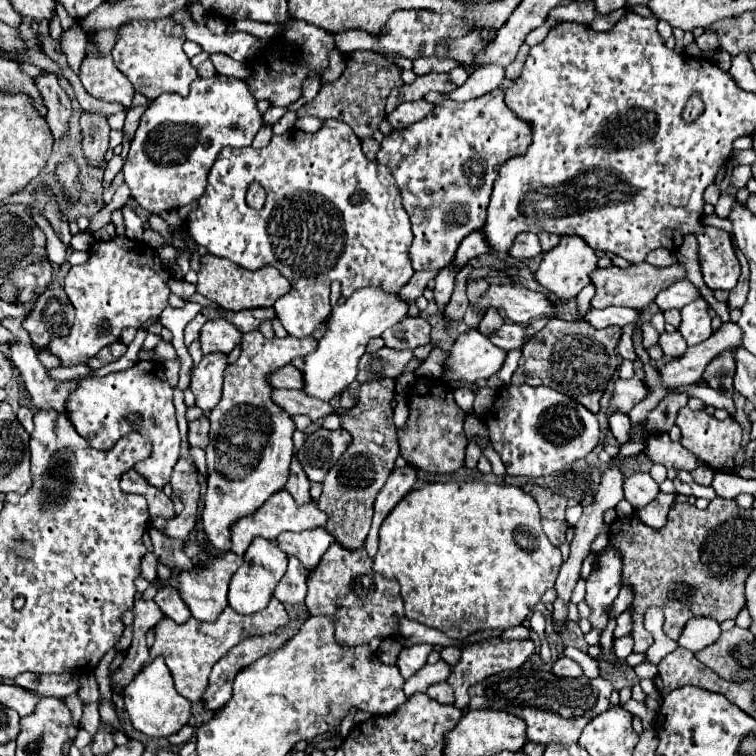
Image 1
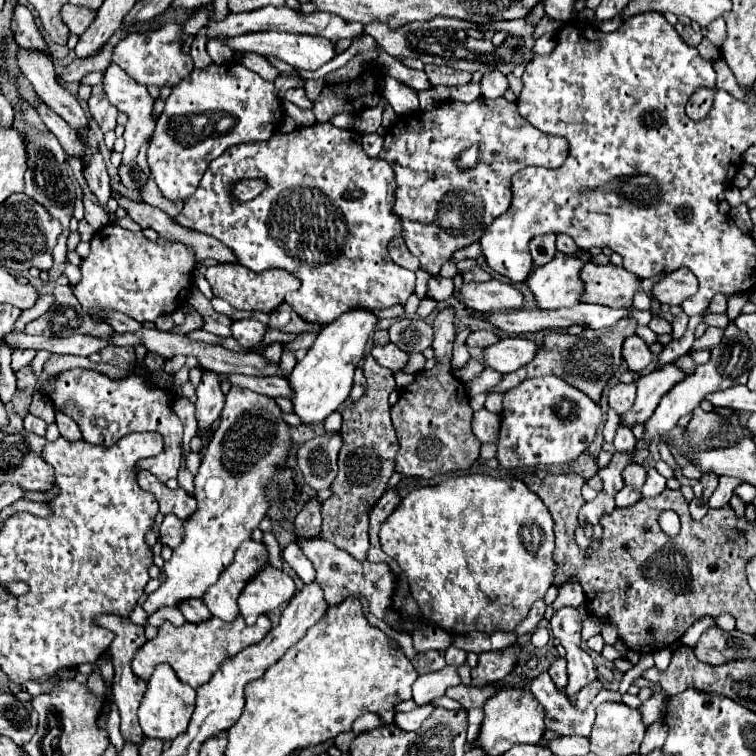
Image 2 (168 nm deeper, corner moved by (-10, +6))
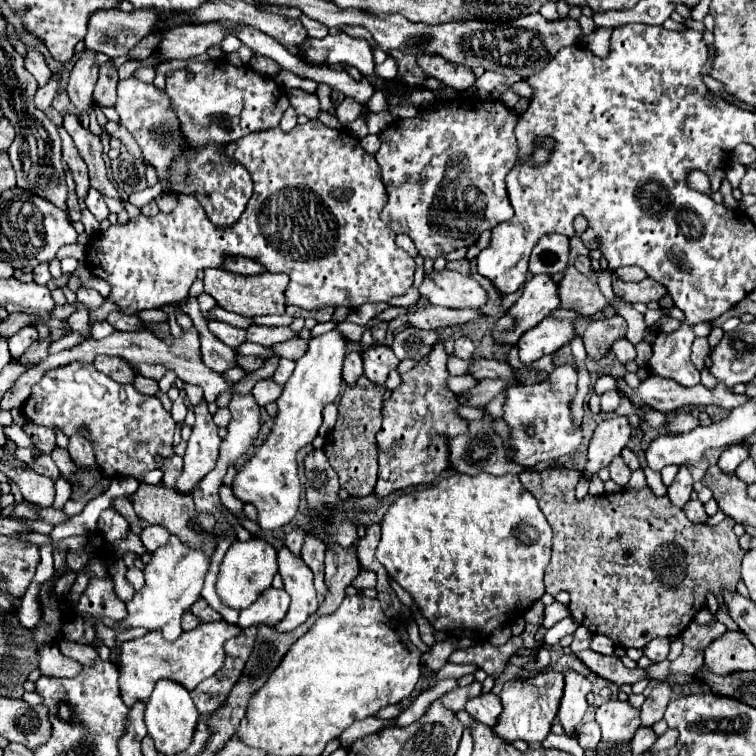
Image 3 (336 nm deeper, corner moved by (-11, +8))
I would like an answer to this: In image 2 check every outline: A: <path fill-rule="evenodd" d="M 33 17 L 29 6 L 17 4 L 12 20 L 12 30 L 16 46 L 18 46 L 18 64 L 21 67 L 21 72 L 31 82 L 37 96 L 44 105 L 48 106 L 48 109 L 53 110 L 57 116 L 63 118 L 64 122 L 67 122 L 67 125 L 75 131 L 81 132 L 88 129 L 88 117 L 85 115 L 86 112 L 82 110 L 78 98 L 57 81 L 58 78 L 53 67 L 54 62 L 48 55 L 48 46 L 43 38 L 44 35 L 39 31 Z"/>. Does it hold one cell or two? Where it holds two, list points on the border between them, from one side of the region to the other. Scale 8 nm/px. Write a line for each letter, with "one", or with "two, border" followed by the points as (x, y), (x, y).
A: two, border (18, 49), (30, 49), (33, 52), (41, 52), (47, 55)

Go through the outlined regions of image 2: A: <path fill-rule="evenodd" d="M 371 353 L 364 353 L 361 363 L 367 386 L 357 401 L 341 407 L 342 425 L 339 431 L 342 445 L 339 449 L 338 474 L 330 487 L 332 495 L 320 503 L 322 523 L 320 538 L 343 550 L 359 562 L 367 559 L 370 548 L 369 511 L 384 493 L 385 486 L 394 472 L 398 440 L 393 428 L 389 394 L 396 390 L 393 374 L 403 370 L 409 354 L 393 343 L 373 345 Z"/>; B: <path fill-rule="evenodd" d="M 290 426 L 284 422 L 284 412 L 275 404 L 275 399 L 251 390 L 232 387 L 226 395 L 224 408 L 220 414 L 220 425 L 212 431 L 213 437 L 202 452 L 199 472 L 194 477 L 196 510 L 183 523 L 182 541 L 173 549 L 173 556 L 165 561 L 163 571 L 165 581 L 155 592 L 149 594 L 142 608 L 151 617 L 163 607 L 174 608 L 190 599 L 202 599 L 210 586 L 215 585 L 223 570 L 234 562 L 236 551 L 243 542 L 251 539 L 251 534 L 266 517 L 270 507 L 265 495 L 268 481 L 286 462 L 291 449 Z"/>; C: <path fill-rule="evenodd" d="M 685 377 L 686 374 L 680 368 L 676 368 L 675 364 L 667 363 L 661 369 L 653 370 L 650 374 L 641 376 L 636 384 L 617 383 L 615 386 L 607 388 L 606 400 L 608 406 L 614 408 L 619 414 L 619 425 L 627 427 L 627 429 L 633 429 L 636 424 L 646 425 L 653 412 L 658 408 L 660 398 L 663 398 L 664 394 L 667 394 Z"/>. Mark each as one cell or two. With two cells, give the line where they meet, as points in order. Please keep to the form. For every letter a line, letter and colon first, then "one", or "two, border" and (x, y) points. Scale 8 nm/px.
A: two, border (370, 353), (381, 365), (394, 372)
B: one
C: two, border (636, 384), (634, 401), (628, 409), (619, 415)

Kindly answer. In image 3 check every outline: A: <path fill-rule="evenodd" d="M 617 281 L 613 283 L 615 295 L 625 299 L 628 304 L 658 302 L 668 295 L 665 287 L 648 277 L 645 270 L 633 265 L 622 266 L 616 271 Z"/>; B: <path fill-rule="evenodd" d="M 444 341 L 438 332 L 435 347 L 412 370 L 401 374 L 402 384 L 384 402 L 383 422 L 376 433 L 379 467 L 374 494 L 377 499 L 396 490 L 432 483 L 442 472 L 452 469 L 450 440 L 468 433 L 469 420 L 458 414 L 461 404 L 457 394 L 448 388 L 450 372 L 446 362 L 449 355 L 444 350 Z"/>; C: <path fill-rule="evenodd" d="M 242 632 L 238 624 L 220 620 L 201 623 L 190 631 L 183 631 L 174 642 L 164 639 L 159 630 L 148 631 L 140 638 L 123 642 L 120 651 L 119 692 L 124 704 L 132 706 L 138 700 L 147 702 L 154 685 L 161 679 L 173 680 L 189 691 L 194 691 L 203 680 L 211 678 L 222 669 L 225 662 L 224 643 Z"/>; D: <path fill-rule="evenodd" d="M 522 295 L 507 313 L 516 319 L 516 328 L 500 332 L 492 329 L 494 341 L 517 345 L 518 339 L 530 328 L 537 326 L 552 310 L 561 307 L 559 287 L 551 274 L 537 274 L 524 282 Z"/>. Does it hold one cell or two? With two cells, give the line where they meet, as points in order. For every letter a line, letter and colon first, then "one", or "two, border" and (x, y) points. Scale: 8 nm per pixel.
A: two, border (647, 277), (635, 282), (617, 281)
B: one
C: one
D: one

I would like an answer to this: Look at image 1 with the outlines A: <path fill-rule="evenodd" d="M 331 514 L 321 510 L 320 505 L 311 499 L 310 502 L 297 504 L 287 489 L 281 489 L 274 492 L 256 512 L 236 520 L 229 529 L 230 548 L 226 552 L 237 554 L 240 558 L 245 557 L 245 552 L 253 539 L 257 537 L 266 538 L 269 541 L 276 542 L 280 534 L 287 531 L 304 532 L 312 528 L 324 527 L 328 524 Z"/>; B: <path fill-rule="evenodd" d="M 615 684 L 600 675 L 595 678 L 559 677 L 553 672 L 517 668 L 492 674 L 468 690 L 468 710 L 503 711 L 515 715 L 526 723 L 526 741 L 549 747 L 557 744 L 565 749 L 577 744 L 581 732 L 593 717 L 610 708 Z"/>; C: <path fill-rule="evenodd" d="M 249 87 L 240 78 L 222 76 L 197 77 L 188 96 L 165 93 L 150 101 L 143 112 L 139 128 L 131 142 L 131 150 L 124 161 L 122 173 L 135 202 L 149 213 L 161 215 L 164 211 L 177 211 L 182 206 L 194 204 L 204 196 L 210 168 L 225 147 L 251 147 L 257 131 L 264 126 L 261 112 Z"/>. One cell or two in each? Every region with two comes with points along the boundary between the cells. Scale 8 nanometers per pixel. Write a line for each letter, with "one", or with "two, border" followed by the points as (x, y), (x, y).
A: one
B: one
C: one

